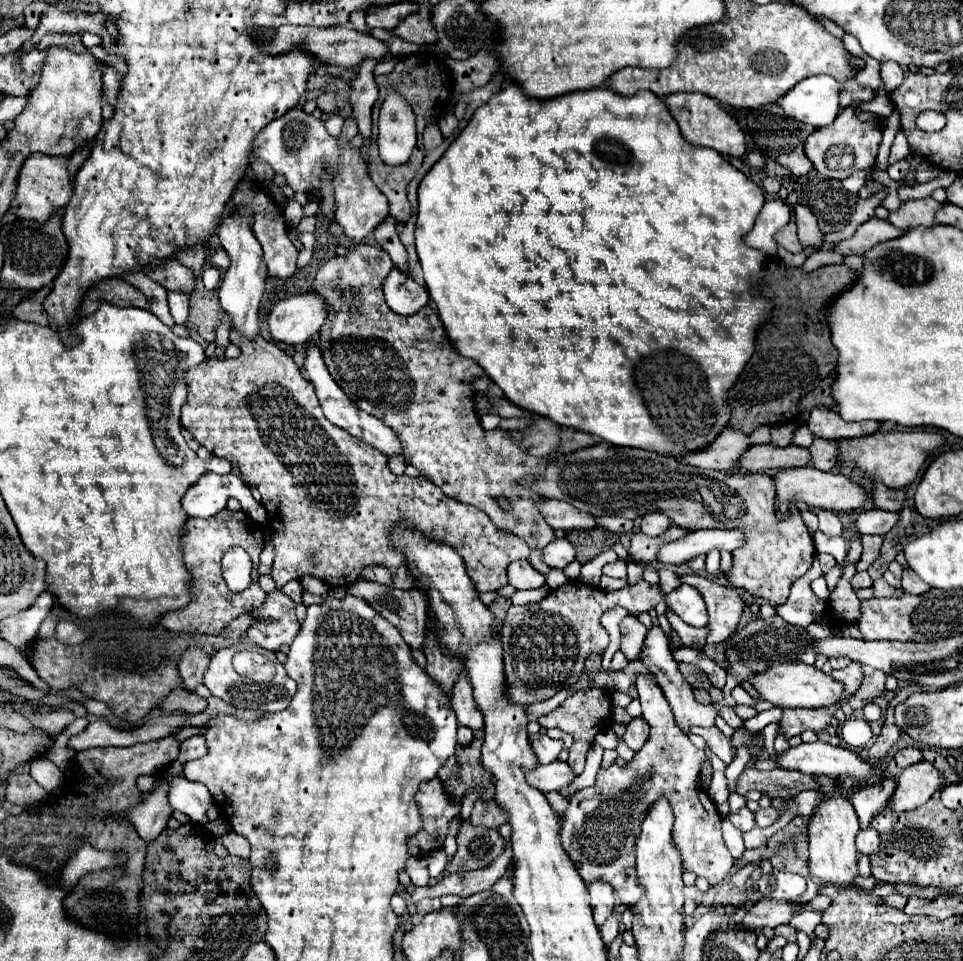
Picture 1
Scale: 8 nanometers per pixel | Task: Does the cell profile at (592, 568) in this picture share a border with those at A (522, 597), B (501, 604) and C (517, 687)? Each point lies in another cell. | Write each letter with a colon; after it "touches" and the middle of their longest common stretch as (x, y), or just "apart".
A: apart
B: apart
C: touches (586, 585)

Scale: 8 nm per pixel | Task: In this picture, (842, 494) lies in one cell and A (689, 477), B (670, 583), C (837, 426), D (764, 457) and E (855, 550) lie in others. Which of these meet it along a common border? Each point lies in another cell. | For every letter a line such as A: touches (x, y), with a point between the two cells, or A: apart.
A: touches (774, 486)
B: apart
C: apart
D: touches (791, 468)
E: apart

